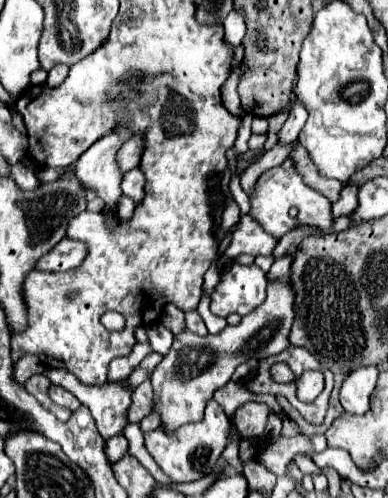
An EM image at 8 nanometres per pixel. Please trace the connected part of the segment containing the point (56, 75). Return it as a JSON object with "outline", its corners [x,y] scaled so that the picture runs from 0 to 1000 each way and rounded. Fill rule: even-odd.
{"outline":[[[144,129],[144,133],[124,145],[124,161],[119,161],[119,169],[124,169],[124,173],[155,173],[155,169],[170,161],[175,141],[180,141],[175,129]]]}

